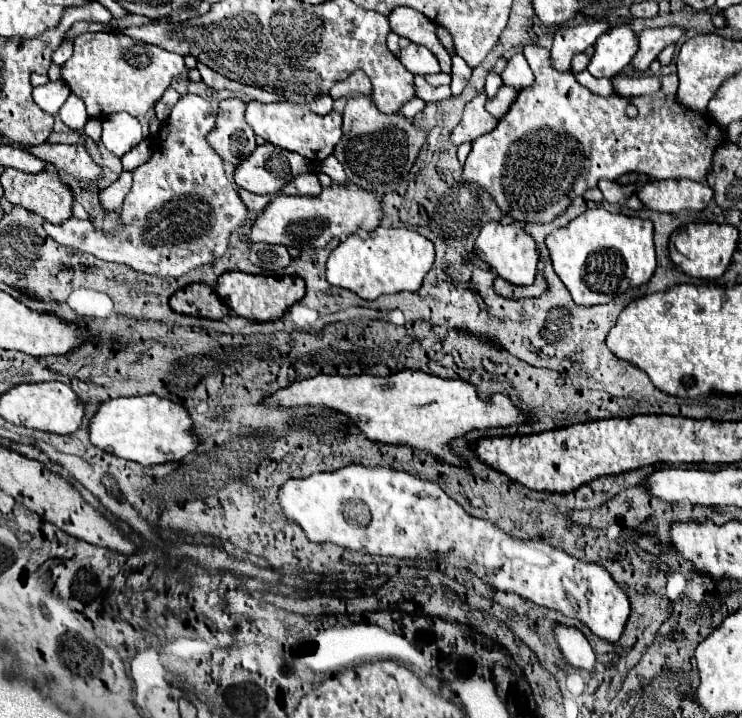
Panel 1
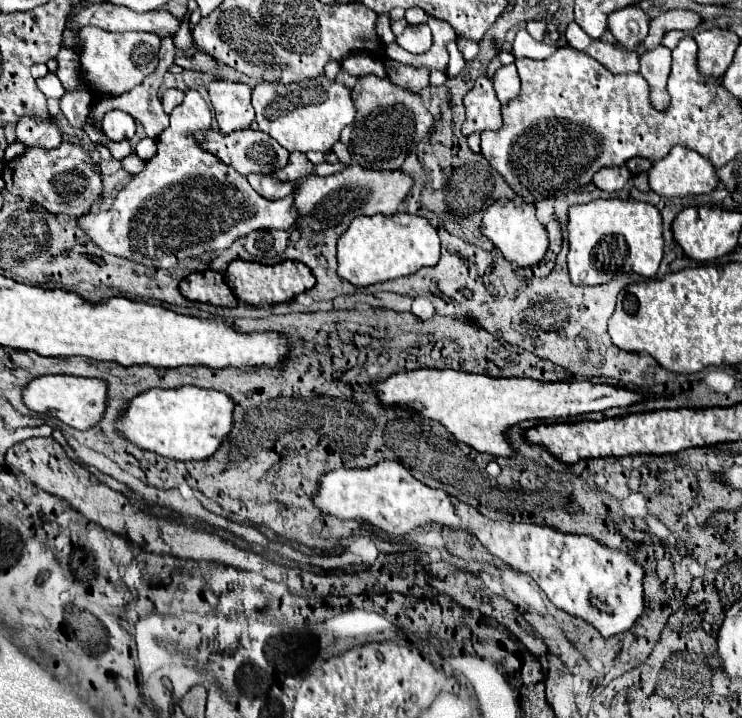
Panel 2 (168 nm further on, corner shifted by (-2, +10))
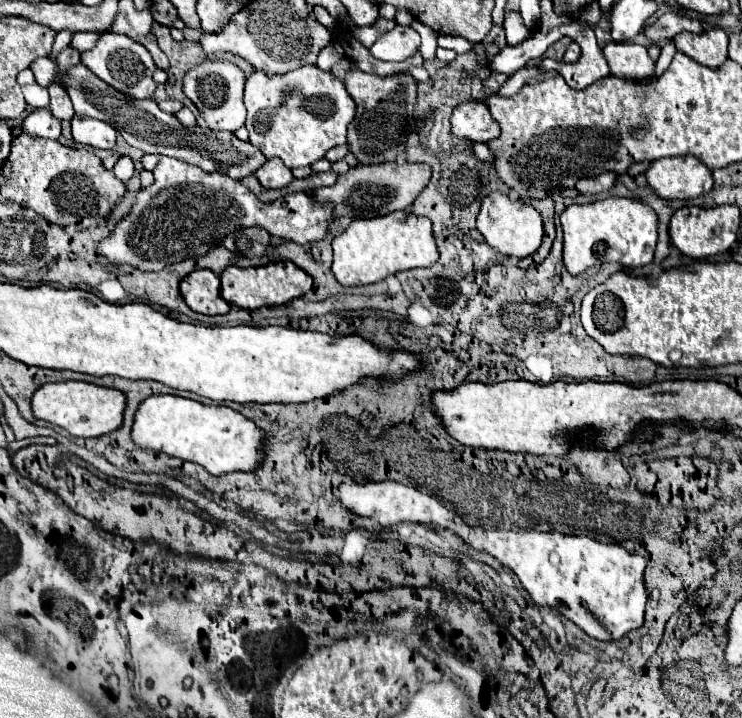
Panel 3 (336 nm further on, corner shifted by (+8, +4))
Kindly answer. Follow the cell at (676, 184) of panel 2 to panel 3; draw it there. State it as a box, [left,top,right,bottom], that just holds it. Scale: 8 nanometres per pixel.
[646,156,712,200]

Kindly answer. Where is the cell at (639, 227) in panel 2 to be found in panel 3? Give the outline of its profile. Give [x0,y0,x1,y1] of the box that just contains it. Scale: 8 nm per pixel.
[562,198,658,274]

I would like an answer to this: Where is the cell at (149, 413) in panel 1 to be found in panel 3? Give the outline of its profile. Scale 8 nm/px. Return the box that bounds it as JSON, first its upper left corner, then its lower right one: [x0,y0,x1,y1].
[132,394,264,474]

